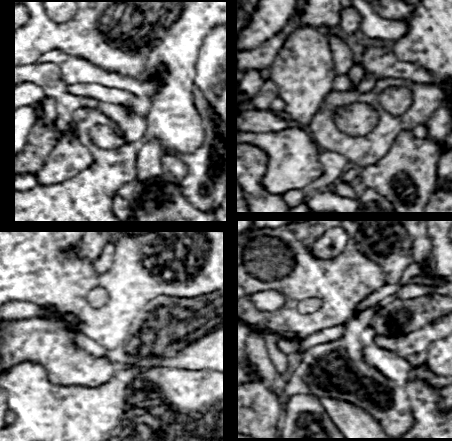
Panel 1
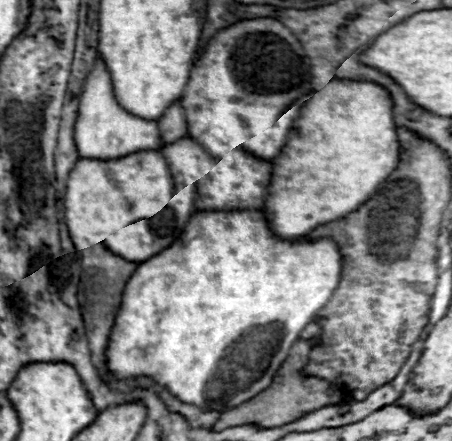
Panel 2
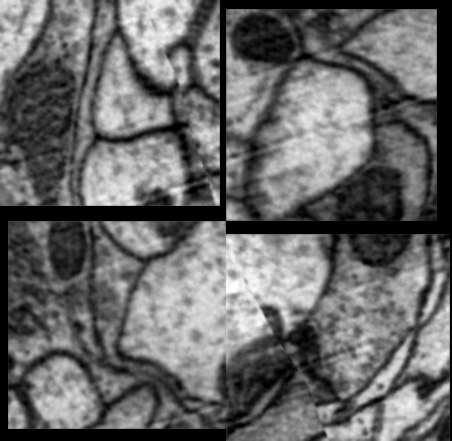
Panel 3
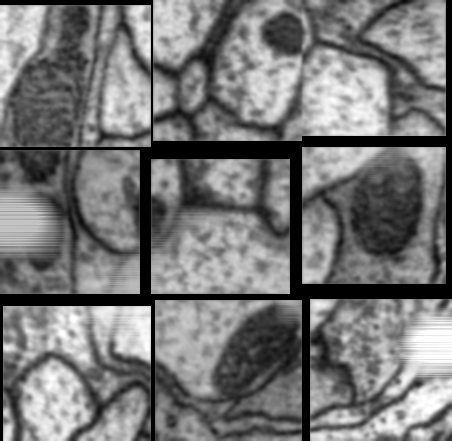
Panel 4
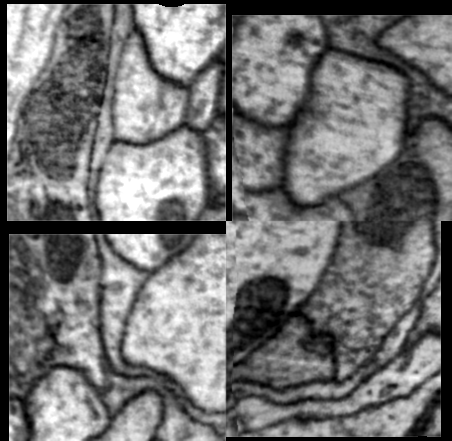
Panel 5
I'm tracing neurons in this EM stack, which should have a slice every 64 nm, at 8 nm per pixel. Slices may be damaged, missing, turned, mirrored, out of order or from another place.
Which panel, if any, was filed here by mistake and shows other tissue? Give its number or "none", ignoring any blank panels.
1

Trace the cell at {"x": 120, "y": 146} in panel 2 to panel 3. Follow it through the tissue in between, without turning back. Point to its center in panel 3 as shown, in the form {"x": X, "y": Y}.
{"x": 124, "y": 107}

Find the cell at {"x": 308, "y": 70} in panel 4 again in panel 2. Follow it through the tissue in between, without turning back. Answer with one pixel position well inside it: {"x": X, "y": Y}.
{"x": 346, "y": 142}

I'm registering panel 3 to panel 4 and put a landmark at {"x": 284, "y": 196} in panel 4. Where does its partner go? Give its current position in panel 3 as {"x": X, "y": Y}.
{"x": 275, "y": 178}

